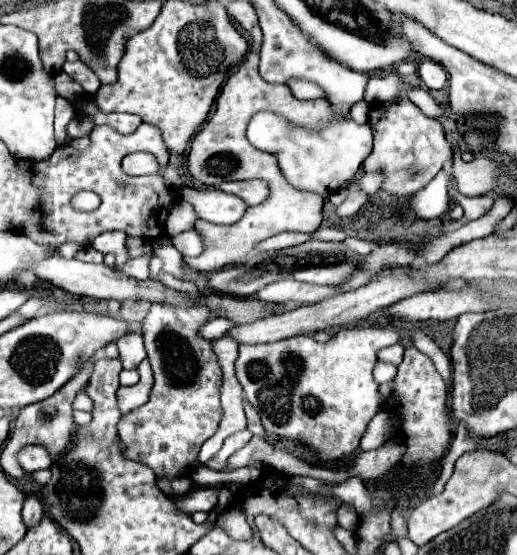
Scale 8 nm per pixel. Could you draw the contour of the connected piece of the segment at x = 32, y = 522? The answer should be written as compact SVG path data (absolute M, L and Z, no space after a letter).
M28 496L28 498L26 498L22 516L24 516L24 524L26 524L28 528L38 526L38 522L40 522L42 516L44 516L44 504L40 502L38 496Z

